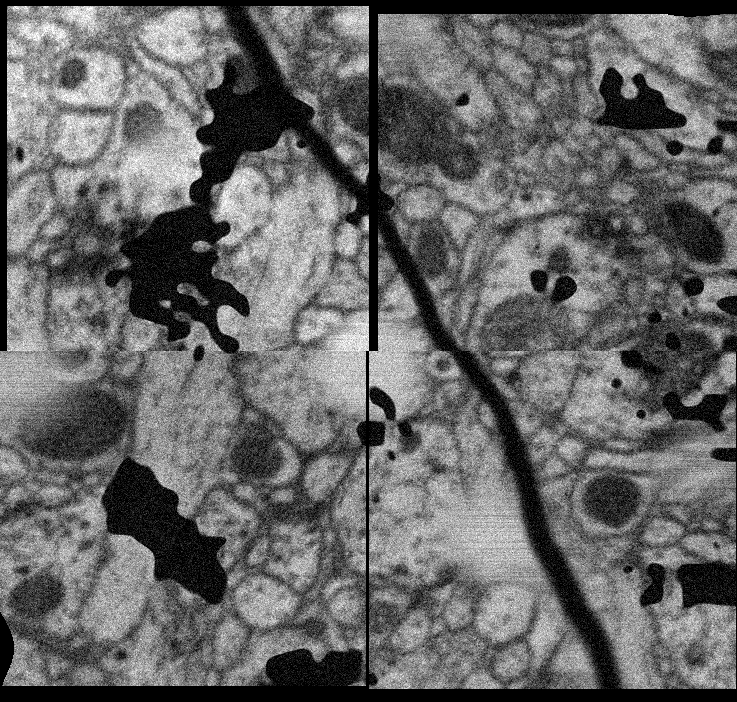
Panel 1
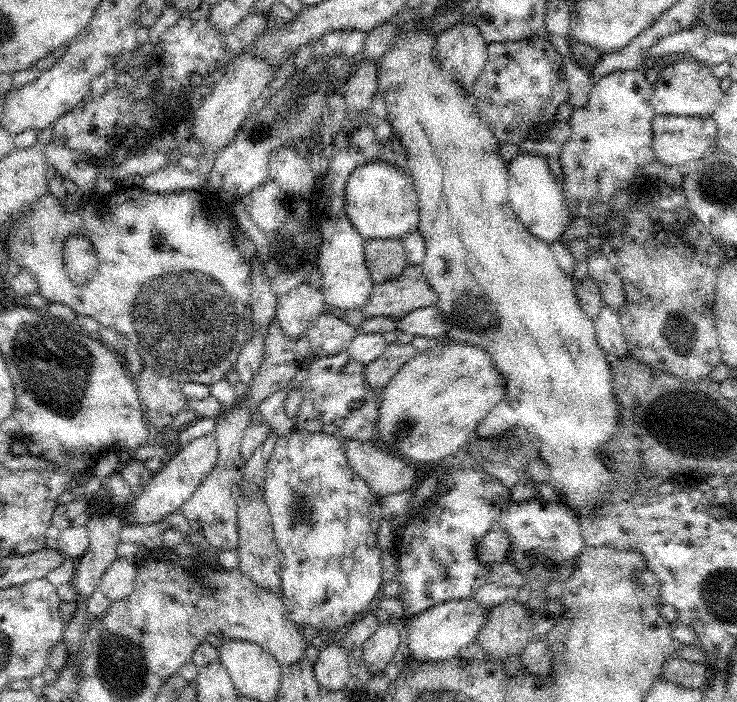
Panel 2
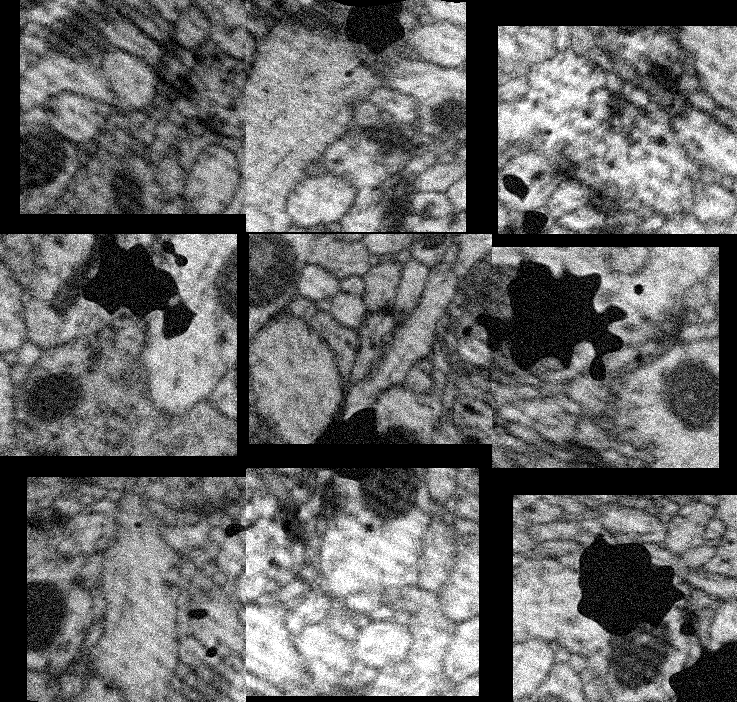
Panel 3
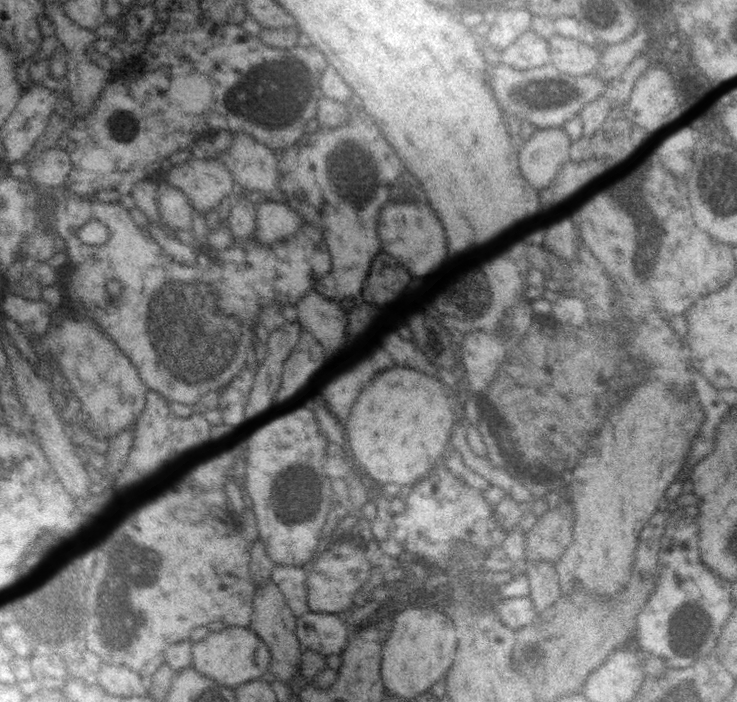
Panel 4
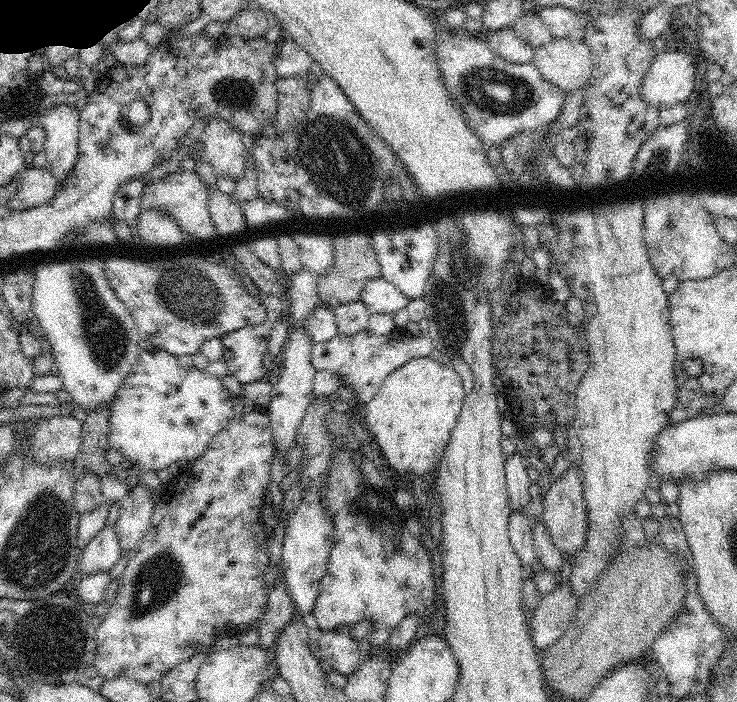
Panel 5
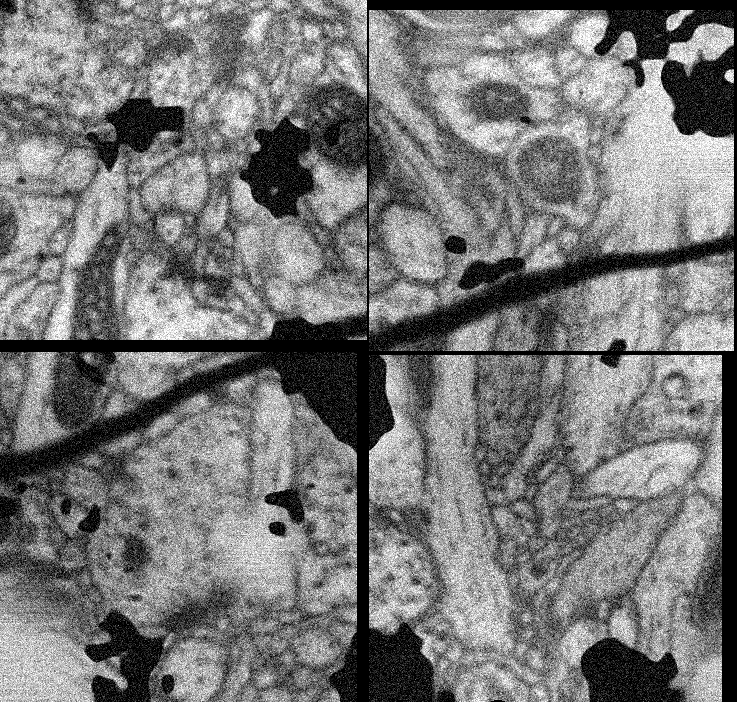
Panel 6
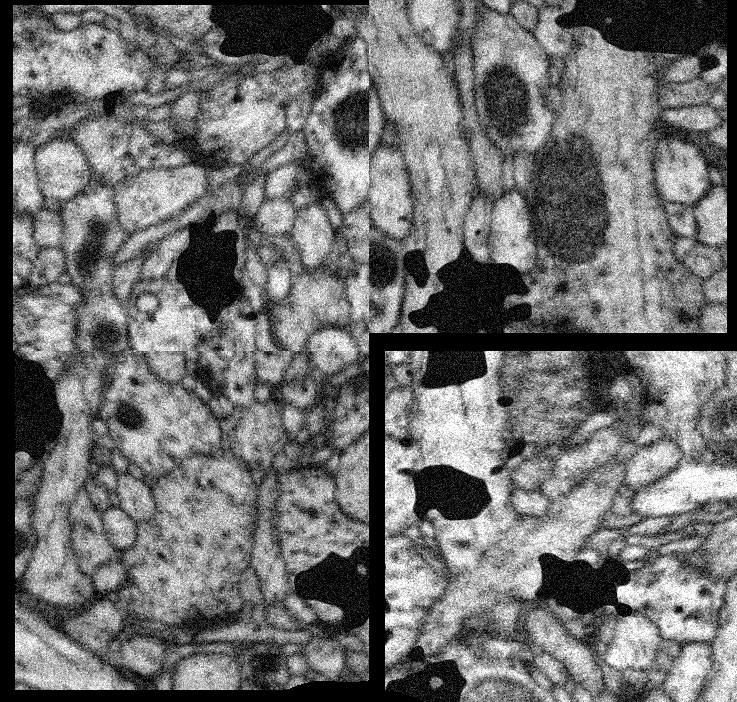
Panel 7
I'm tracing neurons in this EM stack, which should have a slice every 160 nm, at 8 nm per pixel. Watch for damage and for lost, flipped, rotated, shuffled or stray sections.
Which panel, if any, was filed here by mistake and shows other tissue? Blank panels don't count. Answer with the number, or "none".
none

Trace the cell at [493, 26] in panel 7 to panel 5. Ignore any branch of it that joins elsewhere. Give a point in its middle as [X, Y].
[531, 170]

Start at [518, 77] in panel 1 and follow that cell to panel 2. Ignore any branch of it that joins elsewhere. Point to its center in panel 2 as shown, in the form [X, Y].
[226, 15]

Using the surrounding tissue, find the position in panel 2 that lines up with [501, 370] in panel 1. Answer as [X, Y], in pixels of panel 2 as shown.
[200, 389]

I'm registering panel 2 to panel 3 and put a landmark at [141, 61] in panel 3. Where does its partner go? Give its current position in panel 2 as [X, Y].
[613, 73]

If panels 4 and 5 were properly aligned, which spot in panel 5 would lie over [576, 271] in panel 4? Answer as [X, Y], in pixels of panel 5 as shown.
[580, 250]

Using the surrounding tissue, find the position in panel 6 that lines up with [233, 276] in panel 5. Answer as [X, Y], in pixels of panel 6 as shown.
[223, 298]

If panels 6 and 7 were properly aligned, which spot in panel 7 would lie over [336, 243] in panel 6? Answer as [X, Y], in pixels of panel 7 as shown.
[347, 247]

